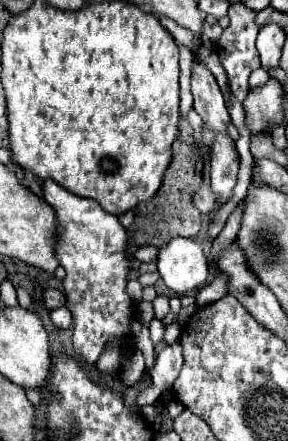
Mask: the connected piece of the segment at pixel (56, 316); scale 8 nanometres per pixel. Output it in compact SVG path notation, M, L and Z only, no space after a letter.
M65 306L57 308L57 310L51 310L49 318L51 318L51 324L57 330L69 330L71 328L71 312Z

